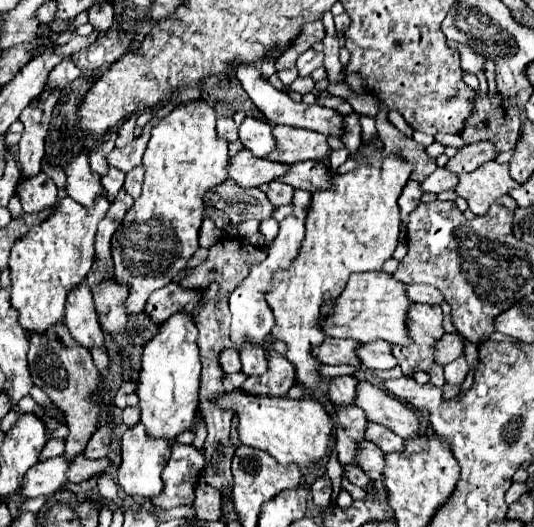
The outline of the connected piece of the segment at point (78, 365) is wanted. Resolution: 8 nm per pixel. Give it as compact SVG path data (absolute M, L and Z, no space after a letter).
M57 322L49 326L49 330L45 330L43 334L33 332L29 336L27 362L33 384L39 386L51 398L51 402L55 402L55 406L61 408L67 416L69 436L65 440L65 454L69 458L83 454L91 434L97 428L97 418L99 418L99 406L91 400L91 396L95 390L99 390L101 376L93 364L91 352L69 334L63 322Z

